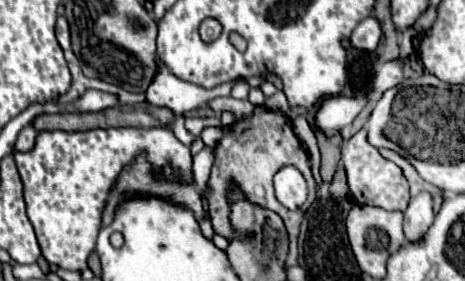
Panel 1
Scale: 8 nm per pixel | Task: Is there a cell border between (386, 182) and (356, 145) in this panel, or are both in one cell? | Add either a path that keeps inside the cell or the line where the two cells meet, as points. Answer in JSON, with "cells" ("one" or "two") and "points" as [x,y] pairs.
{"cells":"one","points":[[367,169]]}

